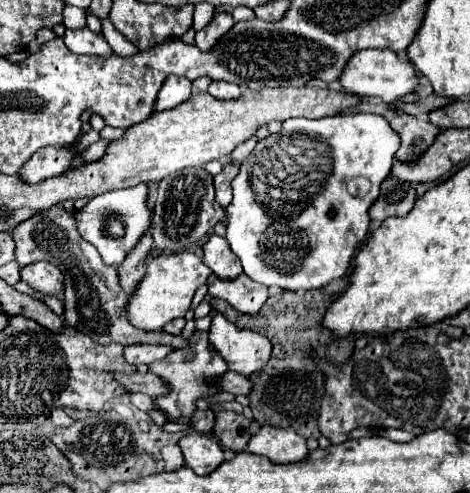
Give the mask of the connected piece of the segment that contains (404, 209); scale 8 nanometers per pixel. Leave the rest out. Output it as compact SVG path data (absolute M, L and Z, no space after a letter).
M388 177L380 185L380 195L370 207L372 221L384 221L394 215L406 215L416 203L416 193L410 183Z

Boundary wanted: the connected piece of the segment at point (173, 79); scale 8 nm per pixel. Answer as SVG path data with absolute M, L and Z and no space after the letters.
M170 75L168 81L164 81L164 85L160 87L160 93L156 97L156 111L174 109L176 105L188 101L190 93L192 93L192 83L186 77Z

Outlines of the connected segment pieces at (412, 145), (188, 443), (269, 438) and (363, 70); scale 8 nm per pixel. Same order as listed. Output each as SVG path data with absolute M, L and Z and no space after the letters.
M396 115L390 119L390 127L400 135L402 145L396 151L396 159L402 163L416 161L436 139L440 133L440 127L432 125L426 117L414 117L414 115Z
M200 433L184 435L178 441L178 445L182 449L186 467L190 467L198 475L212 473L224 461L222 447L208 435L200 435Z
M270 425L260 427L260 431L250 437L248 451L268 457L272 463L296 463L308 455L304 437L292 429L276 429Z
M362 49L360 53L354 53L352 61L348 61L348 65L344 67L340 83L346 91L356 93L360 97L376 97L380 101L392 103L398 97L412 93L418 87L420 79L412 65L408 61L400 61L390 49Z

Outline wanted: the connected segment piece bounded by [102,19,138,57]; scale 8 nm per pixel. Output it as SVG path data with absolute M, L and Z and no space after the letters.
M104 19L102 21L102 31L104 31L104 37L108 41L108 45L112 47L112 51L120 57L130 57L132 53L138 51L138 47L134 43L130 43L120 31L114 29L114 25L110 23L110 19Z

